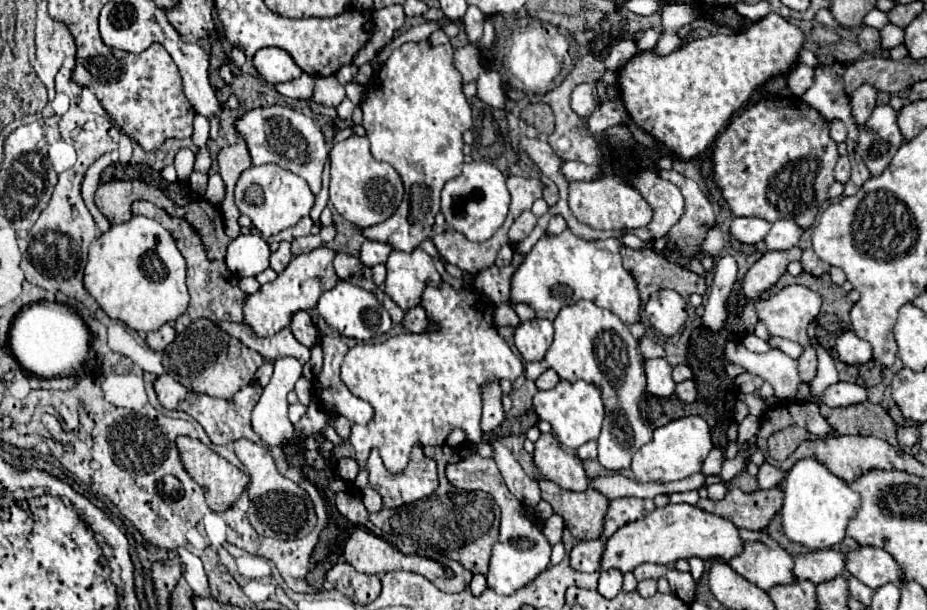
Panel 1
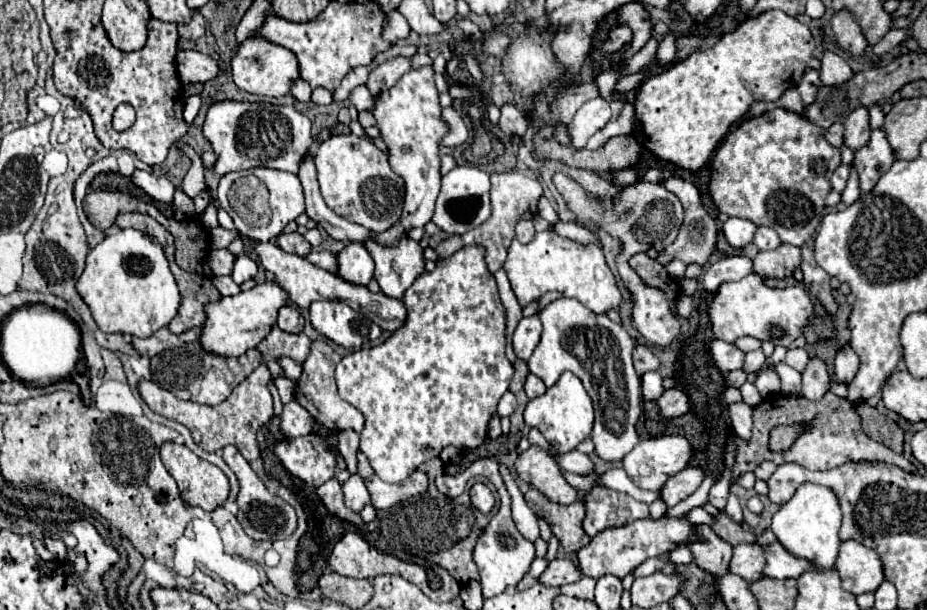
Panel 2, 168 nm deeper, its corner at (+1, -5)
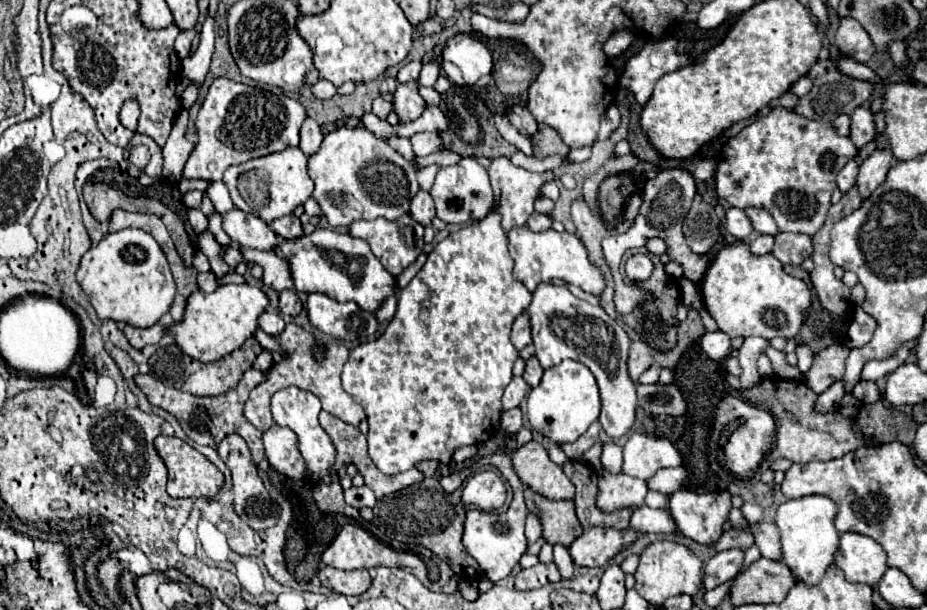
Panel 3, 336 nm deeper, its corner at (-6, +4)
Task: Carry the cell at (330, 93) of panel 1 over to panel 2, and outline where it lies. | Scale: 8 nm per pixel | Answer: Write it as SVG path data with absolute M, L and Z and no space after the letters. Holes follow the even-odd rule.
M317 87L317 89L313 89L311 101L313 101L315 105L331 105L331 103L333 103L333 93L331 93L329 89Z

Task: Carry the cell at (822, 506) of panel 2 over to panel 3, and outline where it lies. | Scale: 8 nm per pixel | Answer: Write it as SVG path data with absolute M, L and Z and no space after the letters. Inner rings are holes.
M804 496L796 500L786 500L784 504L778 506L776 526L780 530L782 542L780 562L790 568L792 576L798 582L816 586L822 580L826 568L834 562L832 556L836 554L836 544L840 538L840 534L834 528L834 516L836 504L826 496Z

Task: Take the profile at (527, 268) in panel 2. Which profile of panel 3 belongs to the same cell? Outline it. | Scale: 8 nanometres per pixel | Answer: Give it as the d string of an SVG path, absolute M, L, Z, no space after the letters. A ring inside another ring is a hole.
M516 226L508 232L508 242L510 242L510 254L514 258L514 278L522 282L530 292L536 288L540 282L550 282L550 280L564 280L568 284L580 286L584 292L600 296L604 290L604 276L596 264L588 260L588 252L584 248L584 242L570 234L570 232L532 232L528 226Z

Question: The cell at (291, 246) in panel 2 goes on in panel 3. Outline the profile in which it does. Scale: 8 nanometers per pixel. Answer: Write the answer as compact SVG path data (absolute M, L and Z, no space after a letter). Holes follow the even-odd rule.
M290 214L290 216L282 216L276 218L272 222L268 222L268 226L282 238L292 238L292 236L302 236L302 228L300 228L300 220Z

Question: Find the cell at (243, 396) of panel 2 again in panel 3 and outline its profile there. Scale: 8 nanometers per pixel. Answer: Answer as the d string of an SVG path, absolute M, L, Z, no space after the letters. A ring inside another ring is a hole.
M246 370L242 380L238 382L236 388L228 390L228 394L220 394L220 396L214 396L214 398L204 398L204 396L192 396L192 394L186 394L186 392L180 392L172 386L164 386L160 380L156 380L152 374L136 374L134 376L134 382L136 386L146 394L146 400L152 404L152 406L160 406L164 408L166 412L170 412L182 426L184 434L198 442L198 444L206 444L206 446L218 446L220 440L228 434L240 434L246 444L250 446L252 450L252 458L254 462L258 464L262 458L264 458L264 444L262 444L262 432L258 428L254 428L252 424L248 424L248 420L244 418L244 402L248 400L248 394L252 392L252 388L256 384L260 384L260 380L264 380L264 372L260 370Z

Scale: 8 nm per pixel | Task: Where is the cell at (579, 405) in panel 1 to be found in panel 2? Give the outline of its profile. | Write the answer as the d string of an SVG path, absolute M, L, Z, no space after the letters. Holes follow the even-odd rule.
M563 373L557 385L549 387L545 395L535 397L525 407L525 423L529 427L537 427L543 437L559 451L567 453L573 451L581 441L591 435L593 429L593 405L591 397L587 395L583 383L573 373Z

